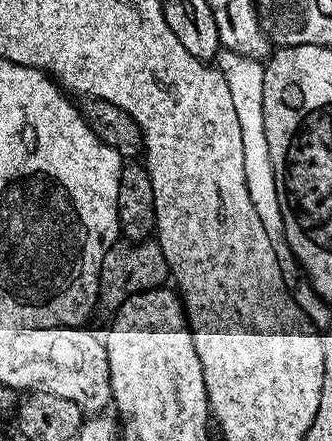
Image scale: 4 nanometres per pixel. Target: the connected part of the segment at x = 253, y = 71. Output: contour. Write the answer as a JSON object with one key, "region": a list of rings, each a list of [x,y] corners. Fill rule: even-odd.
{"region":[[[222,50],[217,53],[215,66],[227,81],[227,91],[231,93],[235,114],[239,114],[239,131],[243,137],[243,178],[247,182],[247,194],[251,194],[255,214],[259,214],[259,222],[263,222],[263,230],[267,230],[267,238],[271,238],[275,258],[279,258],[279,270],[283,274],[283,282],[290,286],[296,285],[299,280],[297,278],[299,265],[287,242],[287,234],[283,226],[283,210],[279,210],[279,190],[275,190],[275,166],[271,166],[271,150],[267,147],[267,126],[263,122],[265,64],[238,52]]]}

